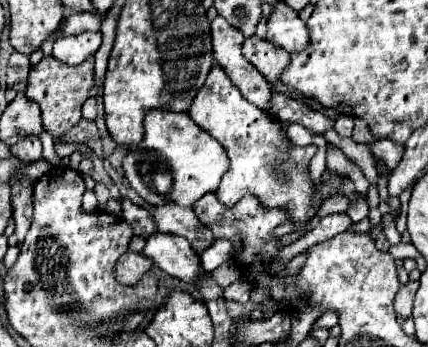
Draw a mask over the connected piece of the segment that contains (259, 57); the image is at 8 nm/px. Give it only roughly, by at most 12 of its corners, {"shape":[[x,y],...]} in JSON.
{"shape":[[252,36],[244,56],[272,86],[290,64],[290,54]]}

